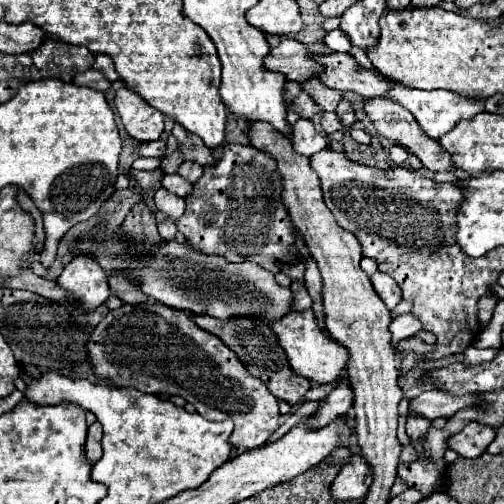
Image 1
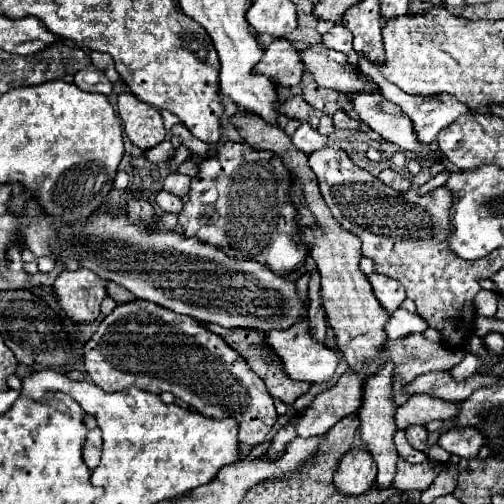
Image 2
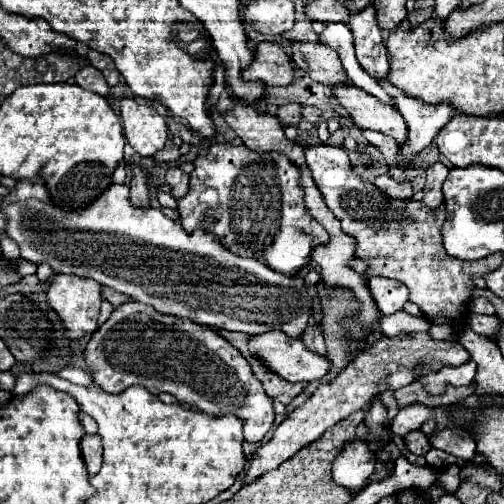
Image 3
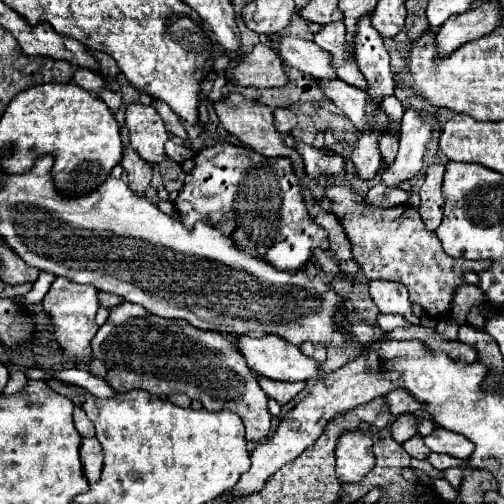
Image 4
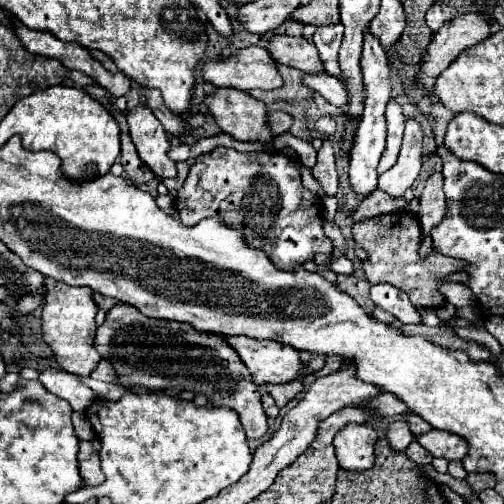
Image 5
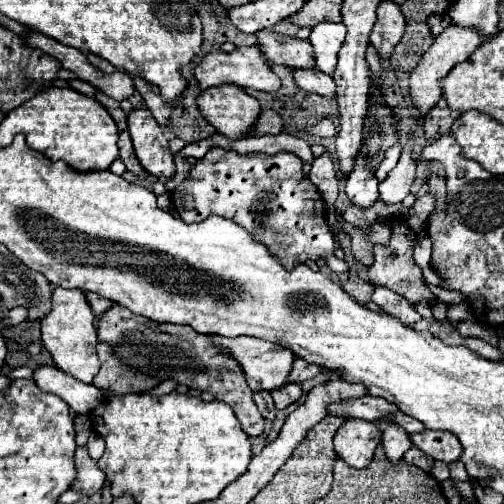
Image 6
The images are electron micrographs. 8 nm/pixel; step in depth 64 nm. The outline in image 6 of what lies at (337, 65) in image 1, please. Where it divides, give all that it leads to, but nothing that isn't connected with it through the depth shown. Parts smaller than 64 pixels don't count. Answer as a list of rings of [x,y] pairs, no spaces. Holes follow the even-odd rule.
[[[260,30],[256,36],[262,54],[274,64],[284,64],[290,68],[316,68],[312,60],[312,44],[308,44],[308,40],[282,36],[272,30]]]

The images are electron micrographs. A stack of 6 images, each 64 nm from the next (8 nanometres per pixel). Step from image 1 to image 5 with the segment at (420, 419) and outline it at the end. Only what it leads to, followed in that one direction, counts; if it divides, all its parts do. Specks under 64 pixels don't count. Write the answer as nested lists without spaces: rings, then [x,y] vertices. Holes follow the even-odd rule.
[[[412,440],[412,444],[406,448],[406,454],[410,460],[414,460],[416,464],[430,464],[432,462],[432,456],[426,448],[422,448],[416,440]]]

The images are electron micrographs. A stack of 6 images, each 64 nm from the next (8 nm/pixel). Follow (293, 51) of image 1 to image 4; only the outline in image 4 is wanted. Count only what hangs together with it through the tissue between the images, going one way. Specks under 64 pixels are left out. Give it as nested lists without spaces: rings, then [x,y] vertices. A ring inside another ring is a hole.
[[[256,44],[252,52],[244,54],[240,64],[228,68],[226,74],[234,86],[274,88],[288,84],[284,60],[280,60],[280,54],[266,44]]]

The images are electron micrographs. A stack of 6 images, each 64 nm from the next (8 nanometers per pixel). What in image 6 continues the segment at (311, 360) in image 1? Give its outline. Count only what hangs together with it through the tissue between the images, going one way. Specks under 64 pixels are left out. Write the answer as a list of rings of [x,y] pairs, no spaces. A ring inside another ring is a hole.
[[[212,336],[214,344],[220,346],[222,350],[226,350],[228,354],[232,354],[244,374],[246,374],[246,380],[248,380],[248,386],[252,390],[274,390],[274,388],[280,388],[286,384],[290,372],[292,372],[292,364],[294,364],[294,358],[292,352],[288,352],[286,348],[280,348],[278,344],[272,344],[272,342],[264,342],[264,340],[256,340],[256,338],[248,338],[248,336],[236,336],[236,338],[224,338],[224,336]]]

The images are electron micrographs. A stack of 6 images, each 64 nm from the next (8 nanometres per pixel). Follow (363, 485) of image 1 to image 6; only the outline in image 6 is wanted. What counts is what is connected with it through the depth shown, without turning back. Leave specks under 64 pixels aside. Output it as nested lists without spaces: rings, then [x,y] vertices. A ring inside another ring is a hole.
[[[346,420],[334,436],[336,454],[350,468],[366,468],[372,462],[378,442],[380,430],[368,420]]]

